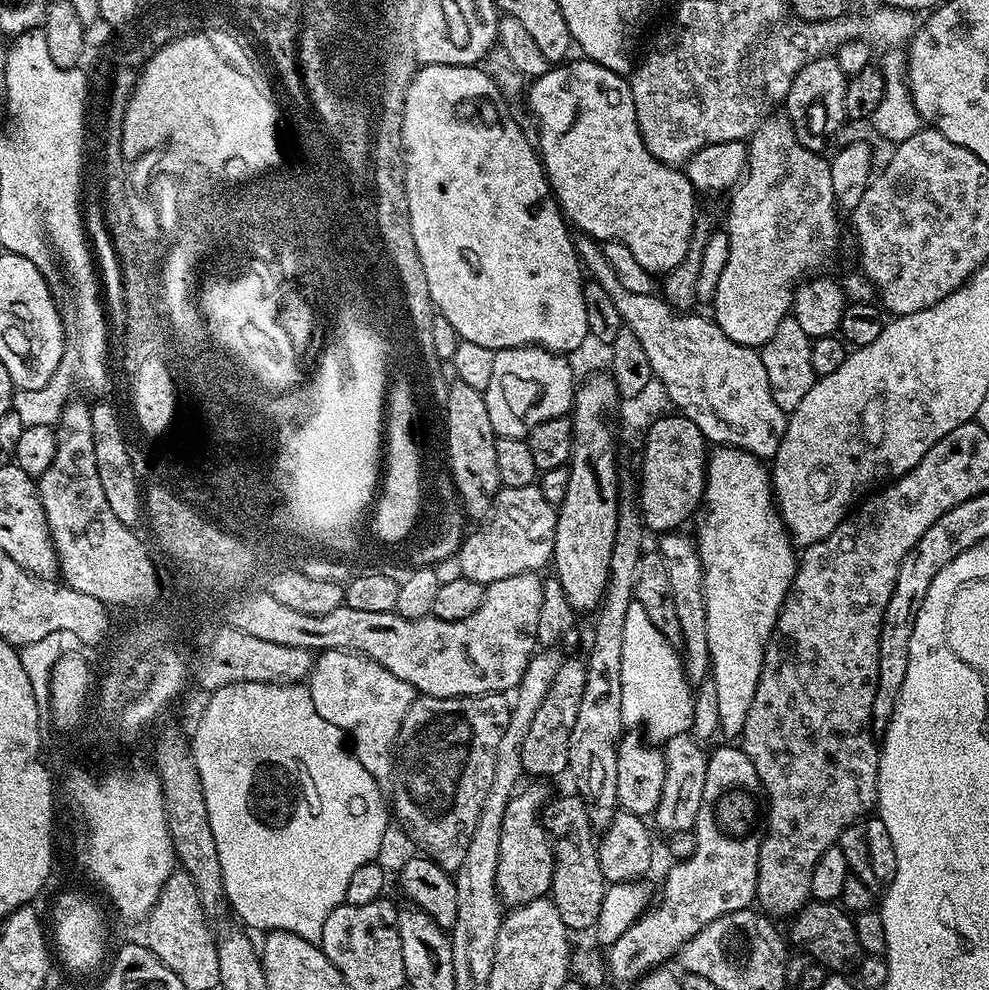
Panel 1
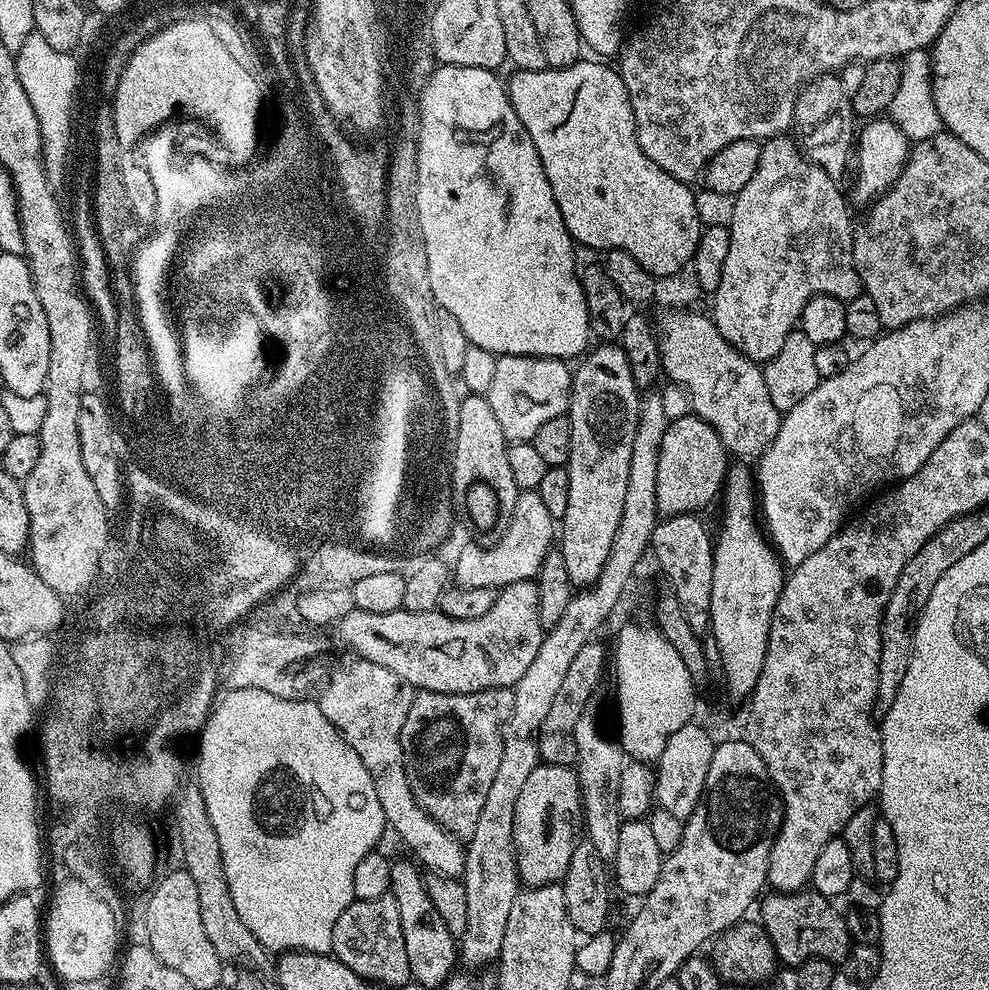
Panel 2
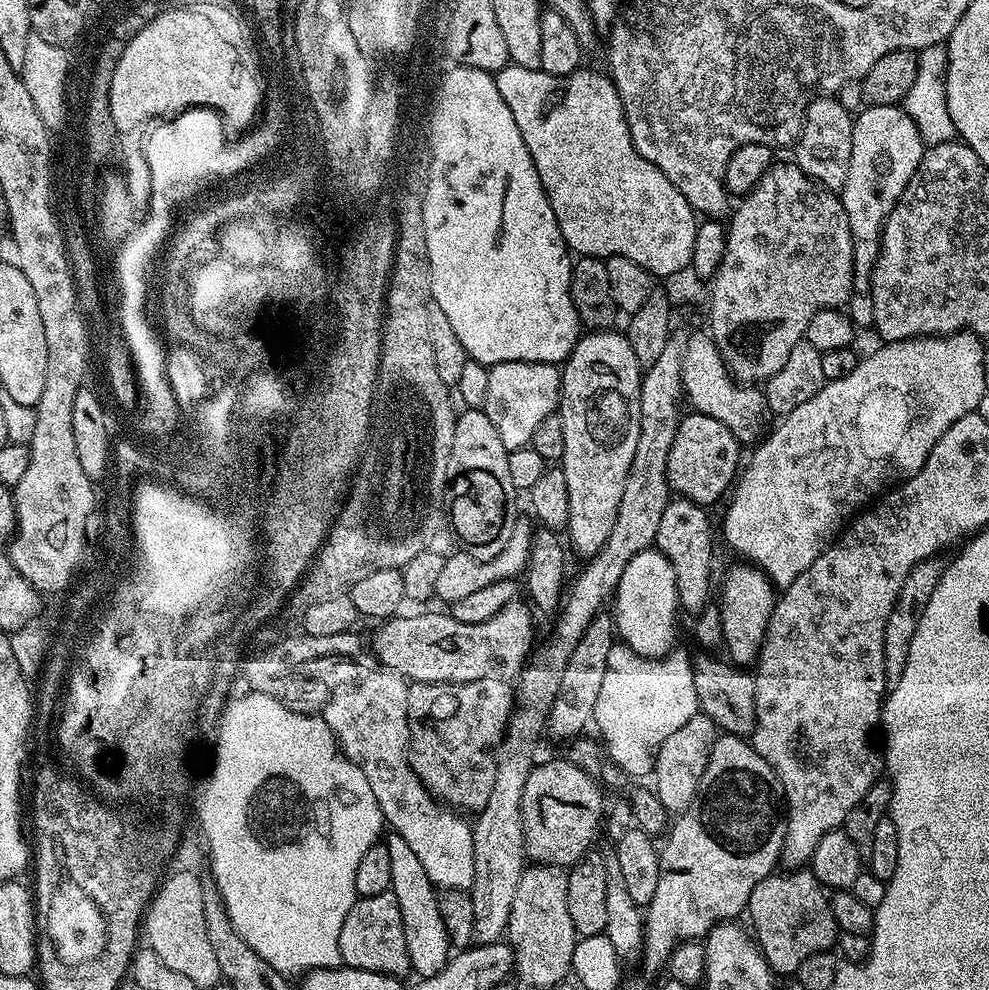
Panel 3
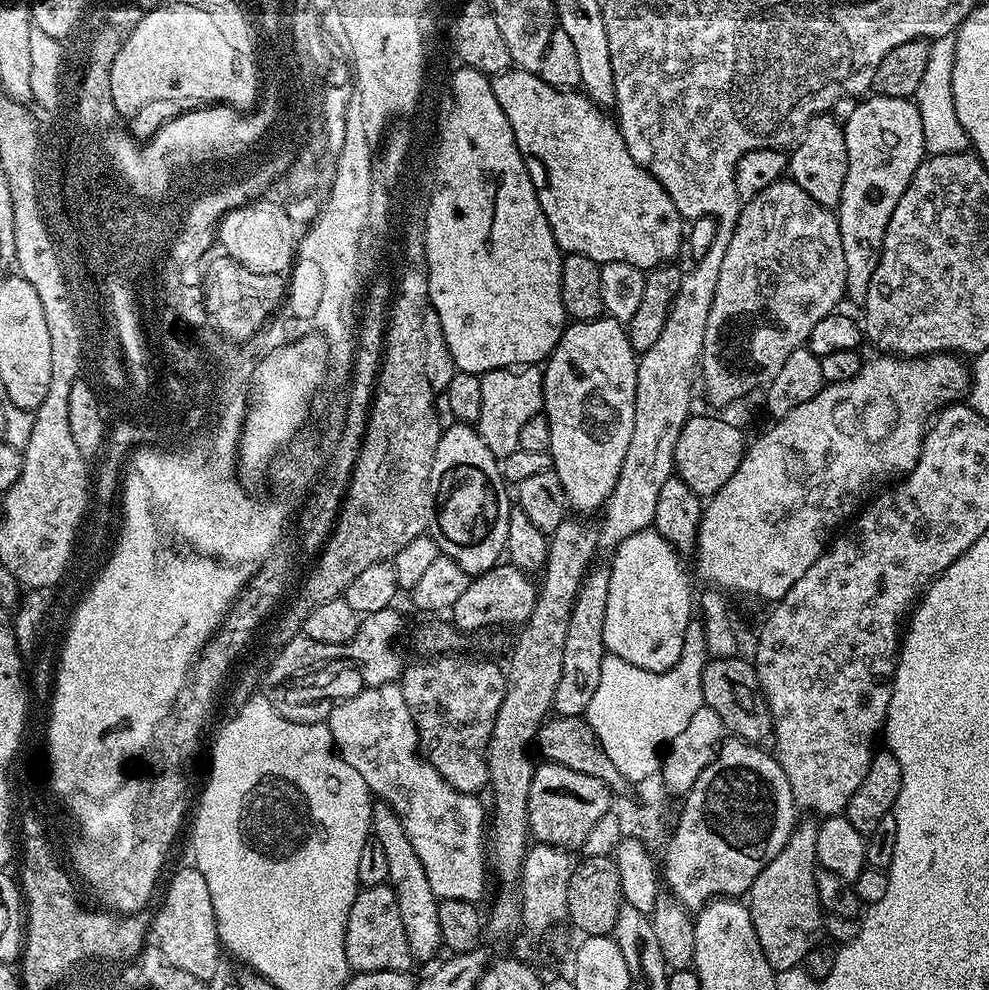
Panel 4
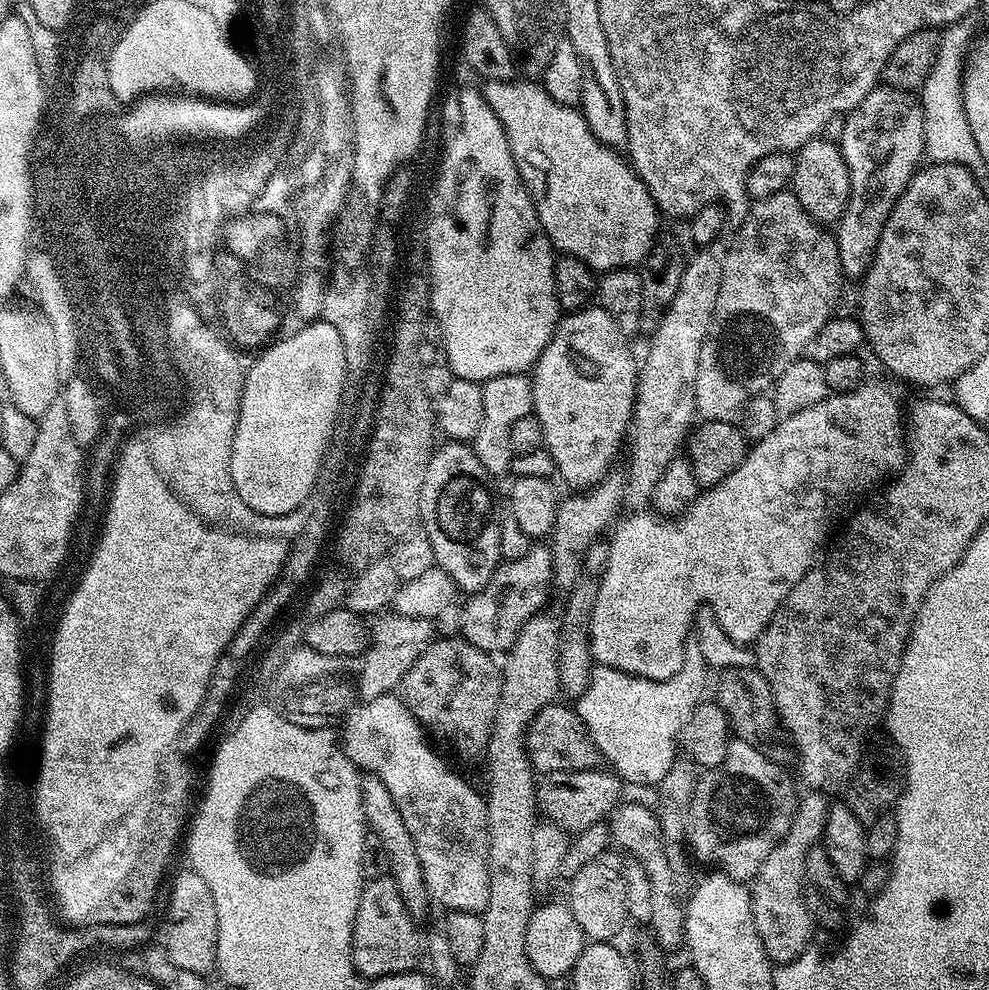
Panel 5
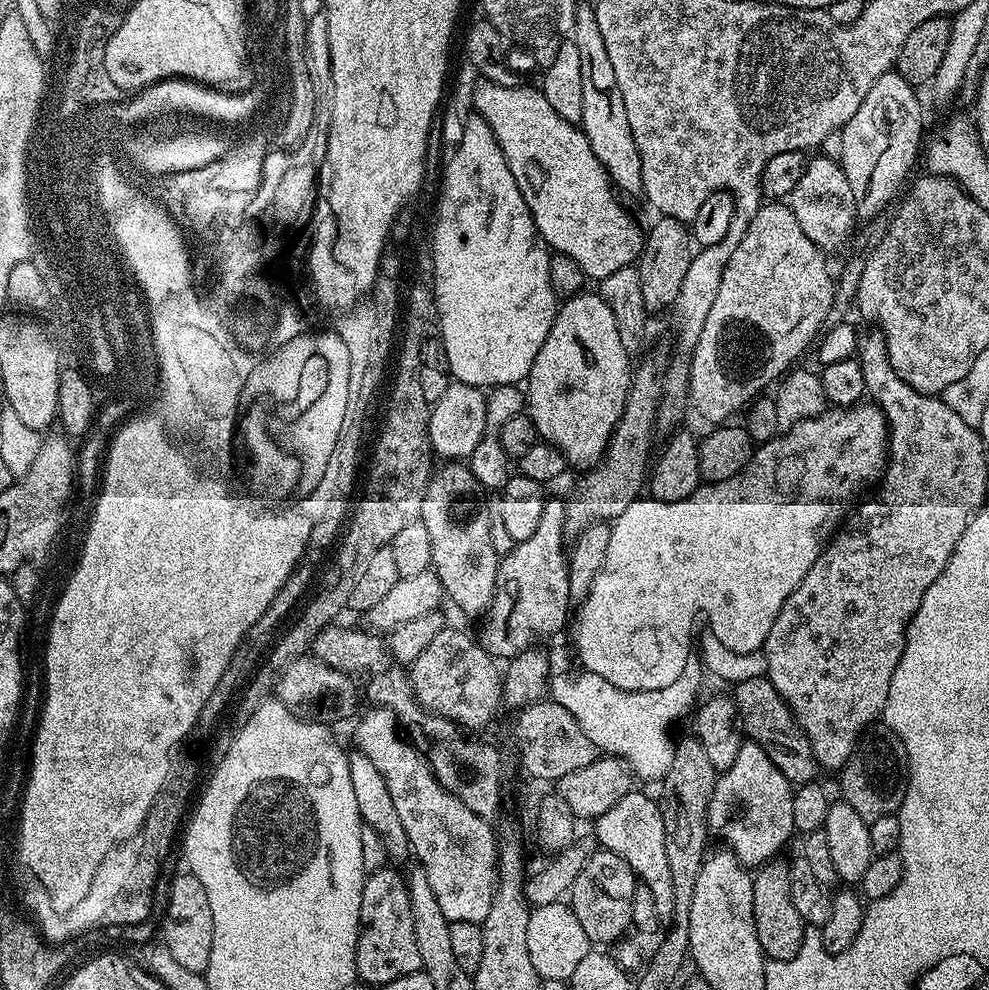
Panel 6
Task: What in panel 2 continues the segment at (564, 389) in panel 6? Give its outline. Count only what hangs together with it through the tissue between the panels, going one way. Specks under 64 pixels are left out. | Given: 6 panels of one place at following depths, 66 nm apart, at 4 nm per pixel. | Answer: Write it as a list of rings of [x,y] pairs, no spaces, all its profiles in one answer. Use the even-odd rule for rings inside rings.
[[[604,342],[596,347],[600,348],[593,347],[572,372],[572,392],[568,395],[566,413],[570,422],[570,458],[566,465],[570,478],[570,499],[558,528],[558,549],[569,578],[576,586],[594,583],[602,572],[602,566],[606,566],[606,558],[610,558],[614,534],[622,518],[622,506],[626,502],[626,482],[630,482],[630,453],[634,451],[634,434],[640,425],[642,407],[642,392],[636,387],[634,374],[630,374],[630,362],[626,362],[624,349],[612,342]]]

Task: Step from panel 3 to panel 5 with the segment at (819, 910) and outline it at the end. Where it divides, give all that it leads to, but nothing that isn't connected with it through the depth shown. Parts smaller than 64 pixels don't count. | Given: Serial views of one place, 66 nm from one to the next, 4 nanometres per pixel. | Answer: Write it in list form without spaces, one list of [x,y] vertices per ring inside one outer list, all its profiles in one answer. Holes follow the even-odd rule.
[[[808,790],[805,793],[801,800],[799,797],[795,801],[790,830],[782,838],[782,842],[778,842],[778,846],[774,846],[774,850],[770,850],[770,854],[763,860],[762,866],[758,866],[758,874],[750,882],[754,926],[758,930],[758,938],[762,938],[762,950],[766,950],[769,960],[776,966],[788,964],[799,958],[802,953],[809,951],[811,944],[808,943],[812,940],[814,912],[812,908],[808,909],[808,904],[804,901],[804,888],[806,892],[804,863],[806,862],[806,854],[810,854],[810,850],[817,847],[824,839],[826,814],[830,807],[830,800],[825,793],[815,790]]]

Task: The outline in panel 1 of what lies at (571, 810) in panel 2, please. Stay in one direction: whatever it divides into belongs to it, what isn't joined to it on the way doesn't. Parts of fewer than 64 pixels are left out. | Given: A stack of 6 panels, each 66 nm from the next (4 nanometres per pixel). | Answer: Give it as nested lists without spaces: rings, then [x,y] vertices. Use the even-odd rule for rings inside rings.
[[[525,783],[510,798],[506,806],[506,814],[502,816],[496,889],[500,892],[501,901],[509,909],[526,902],[545,899],[552,890],[552,875],[556,865],[554,844],[550,839],[549,829],[545,825],[544,828],[540,825],[540,811],[548,800],[548,788],[544,785],[547,783],[528,783],[532,784]]]

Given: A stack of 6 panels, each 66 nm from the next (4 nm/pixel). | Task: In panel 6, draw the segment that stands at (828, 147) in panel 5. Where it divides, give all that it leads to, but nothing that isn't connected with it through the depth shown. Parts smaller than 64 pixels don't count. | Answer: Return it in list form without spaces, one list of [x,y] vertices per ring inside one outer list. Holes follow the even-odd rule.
[[[823,154],[813,155],[798,186],[794,186],[790,203],[790,211],[794,218],[798,218],[798,226],[802,226],[806,238],[810,238],[810,242],[814,242],[821,252],[831,254],[847,246],[852,227],[858,224],[858,217],[854,190],[850,190],[850,178],[846,178],[839,160],[831,160]]]

